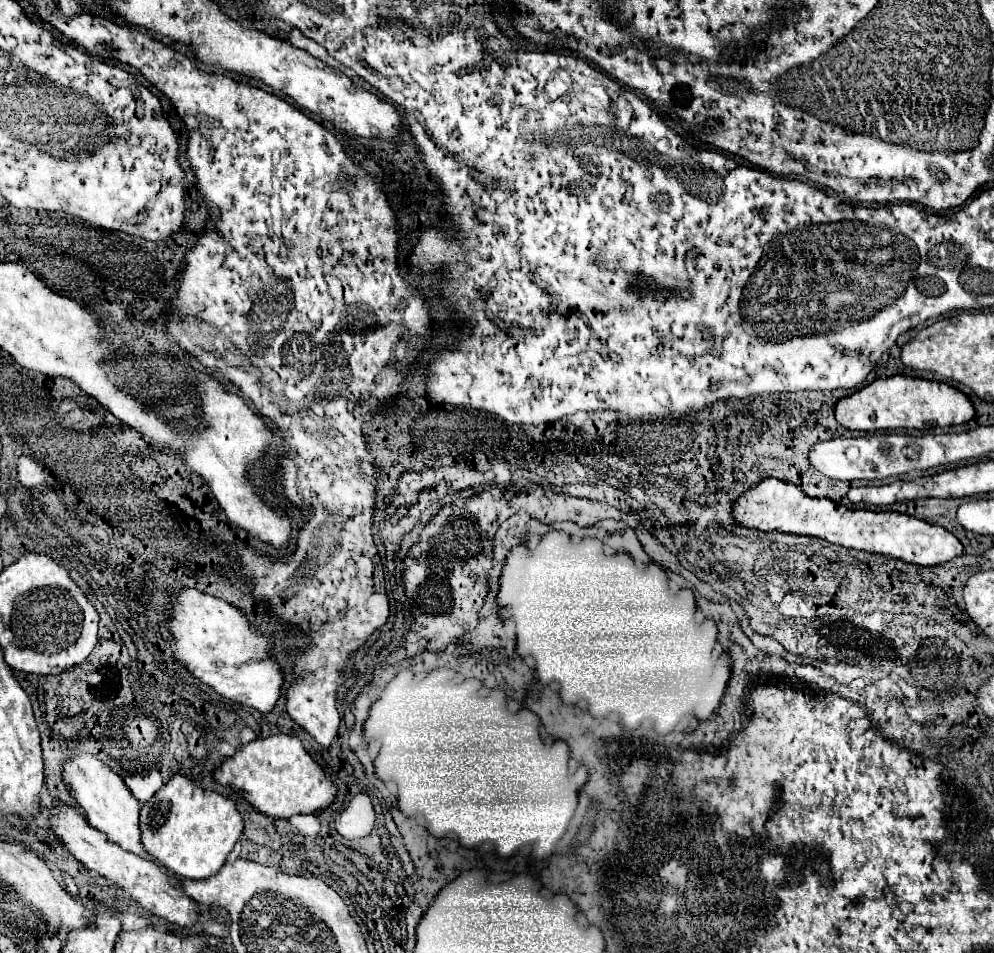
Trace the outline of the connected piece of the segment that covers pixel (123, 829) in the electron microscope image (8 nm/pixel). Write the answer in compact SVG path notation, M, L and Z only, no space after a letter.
M80 754L64 764L62 776L72 796L84 808L88 822L96 830L104 832L108 840L116 842L124 850L130 850L154 862L154 858L148 858L148 852L144 850L144 846L140 846L140 802L134 798L134 794L128 790L128 786L116 772L104 766L94 754Z

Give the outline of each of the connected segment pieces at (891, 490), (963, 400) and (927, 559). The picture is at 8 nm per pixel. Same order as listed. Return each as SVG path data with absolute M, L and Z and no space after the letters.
M898 480L882 486L860 486L848 490L848 500L852 504L874 504L886 506L897 502L897 494L905 481Z
M888 376L878 378L866 388L842 398L836 404L836 420L848 428L858 432L876 432L876 430L926 430L932 426L958 426L966 424L974 418L976 410L970 398L944 384L924 378L912 376Z
M766 478L760 482L760 486L754 486L746 494L742 494L734 504L734 518L748 528L818 536L844 548L876 552L918 566L938 566L964 554L962 542L952 532L936 524L928 524L914 516L898 512L850 510L828 498L810 498L794 484L776 478Z

